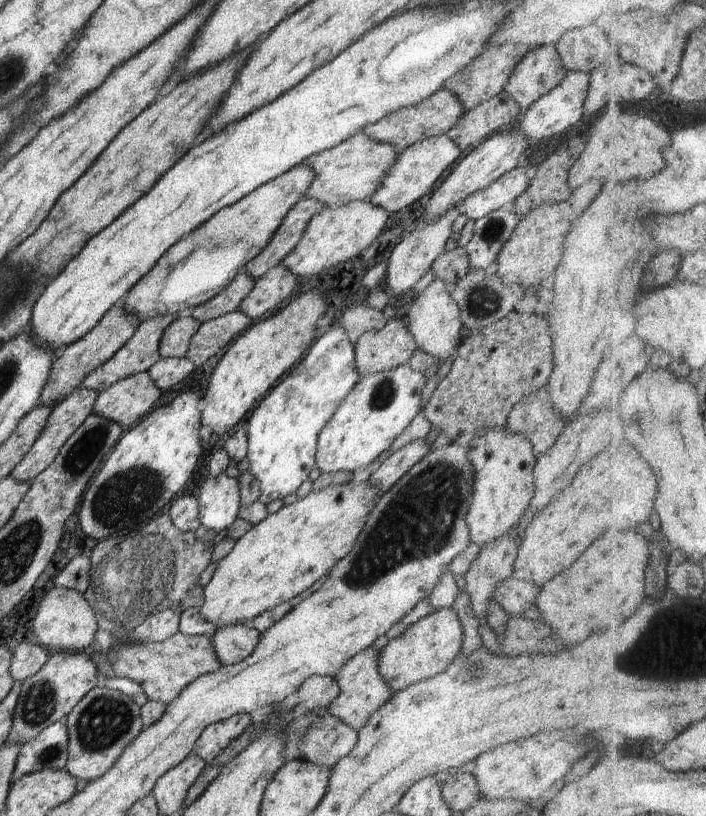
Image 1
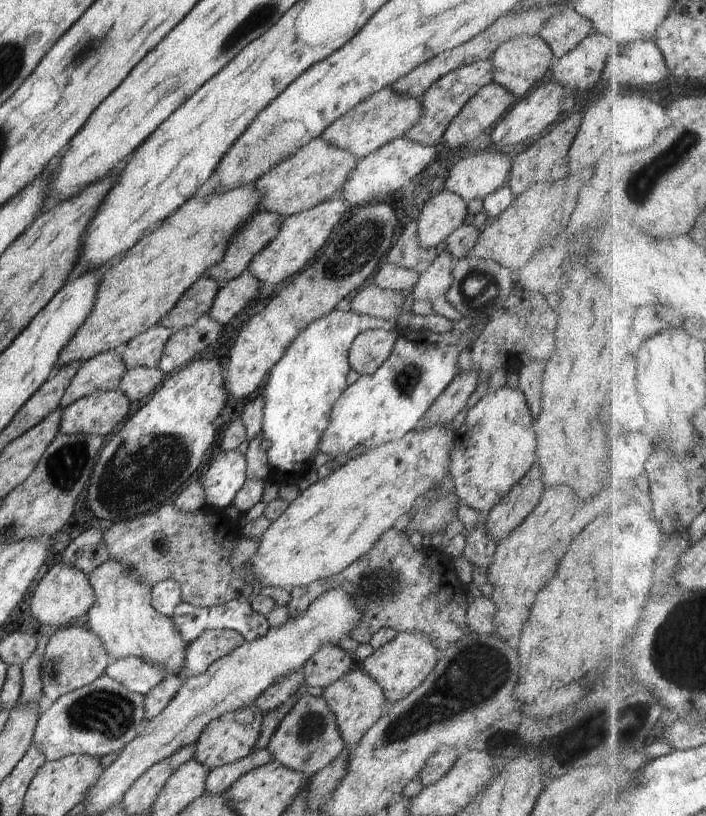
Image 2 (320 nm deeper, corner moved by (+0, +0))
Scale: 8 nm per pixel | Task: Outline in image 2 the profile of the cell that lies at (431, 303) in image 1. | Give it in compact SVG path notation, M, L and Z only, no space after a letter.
M448 250L440 253L426 272L419 275L418 282L412 290L414 298L432 302L437 296L445 294L453 281L451 272L454 261Z

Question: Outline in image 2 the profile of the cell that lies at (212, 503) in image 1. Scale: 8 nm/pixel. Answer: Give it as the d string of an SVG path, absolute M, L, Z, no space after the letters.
M220 450L208 464L202 486L206 505L227 508L247 479L247 460L236 450Z

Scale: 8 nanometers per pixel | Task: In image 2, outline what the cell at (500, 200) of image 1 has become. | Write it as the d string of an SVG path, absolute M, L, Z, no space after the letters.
M480 149L474 153L474 156L460 159L452 166L445 182L445 188L461 196L467 203L474 198L483 200L485 196L497 191L497 188L507 182L512 161L509 159L506 151L489 152Z

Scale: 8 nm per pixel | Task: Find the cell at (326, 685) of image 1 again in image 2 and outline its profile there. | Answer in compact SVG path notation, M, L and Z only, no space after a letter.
M325 644L303 666L305 683L325 689L352 668L353 655L338 645Z

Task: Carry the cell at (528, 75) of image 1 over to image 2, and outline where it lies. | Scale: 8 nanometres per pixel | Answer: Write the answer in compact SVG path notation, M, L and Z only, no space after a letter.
M522 35L507 40L493 52L490 58L492 80L509 90L519 100L546 76L554 57L551 47L539 35Z

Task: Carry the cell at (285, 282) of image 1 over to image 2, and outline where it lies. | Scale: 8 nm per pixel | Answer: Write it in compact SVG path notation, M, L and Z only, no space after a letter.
M247 270L225 284L220 284L213 305L207 312L208 316L222 326L228 324L238 312L242 312L247 304L254 300L260 285L259 280Z

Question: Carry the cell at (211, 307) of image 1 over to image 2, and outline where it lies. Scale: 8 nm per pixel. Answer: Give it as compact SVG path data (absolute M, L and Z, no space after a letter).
M202 277L196 280L172 310L165 314L159 324L173 330L173 332L188 328L202 315L206 315L213 305L220 284L210 278Z

